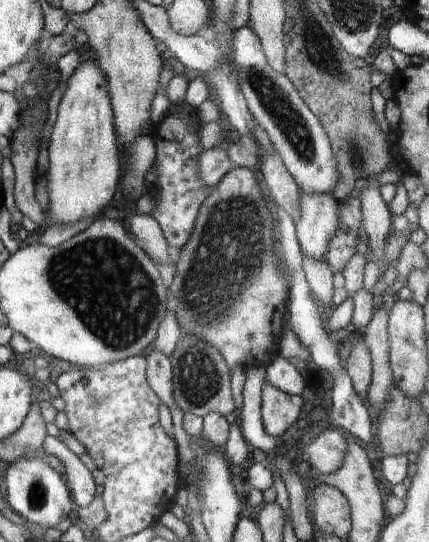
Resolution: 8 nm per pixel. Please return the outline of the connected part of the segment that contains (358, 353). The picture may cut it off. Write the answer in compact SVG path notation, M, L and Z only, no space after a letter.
M363 339L356 346L352 347L350 355L346 360L346 365L344 366L348 376L351 378L353 389L362 401L367 398L367 390L371 383L371 362L370 351Z

